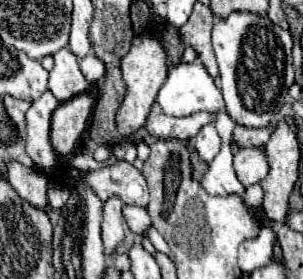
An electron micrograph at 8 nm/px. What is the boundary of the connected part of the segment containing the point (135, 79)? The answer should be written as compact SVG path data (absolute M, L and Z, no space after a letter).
M148 33L136 35L132 41L132 49L122 59L120 67L122 67L122 77L126 81L126 97L124 97L124 101L116 113L116 125L118 125L120 135L128 137L146 123L150 107L156 103L158 89L166 81L166 75L168 75L166 51L164 51L162 43L158 39L154 39L152 35L148 35Z

